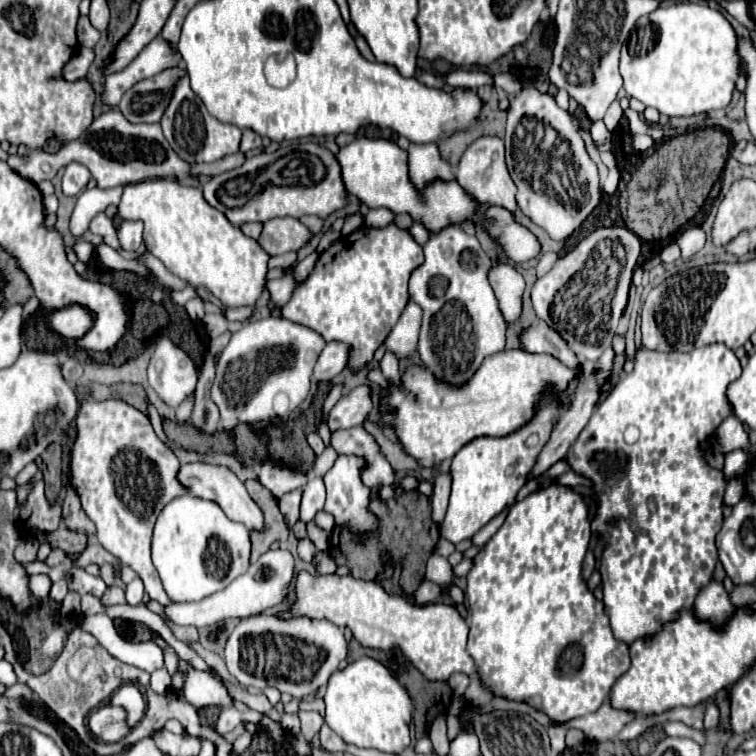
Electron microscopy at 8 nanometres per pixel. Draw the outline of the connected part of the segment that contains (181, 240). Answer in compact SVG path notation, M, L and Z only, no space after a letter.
M157 179L145 181L139 185L127 185L119 203L119 215L123 219L139 219L145 223L143 241L145 247L165 263L165 267L187 281L191 287L205 287L211 295L215 295L225 307L253 307L261 293L265 291L267 271L269 271L269 255L259 247L259 243L247 237L239 227L231 225L229 219L211 207L205 199L201 189L197 187L183 187L177 181Z

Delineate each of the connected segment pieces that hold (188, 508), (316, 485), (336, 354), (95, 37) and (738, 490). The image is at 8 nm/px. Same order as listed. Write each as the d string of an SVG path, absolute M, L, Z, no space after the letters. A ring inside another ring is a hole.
M181 495L167 503L153 531L153 565L171 601L201 601L225 589L249 567L249 531L231 521L215 501Z
M309 477L309 483L303 489L303 499L300 503L300 520L311 521L317 511L321 511L325 505L325 487L319 477Z
M335 341L327 343L313 367L313 379L331 381L347 367L347 357L349 357L349 347L345 343L335 343Z
M87 15L79 17L77 39L79 39L79 45L83 45L83 47L95 47L95 43L99 41L99 31L95 31L95 27L89 23Z
M729 479L725 491L725 505L735 505L745 493L745 483L741 479Z

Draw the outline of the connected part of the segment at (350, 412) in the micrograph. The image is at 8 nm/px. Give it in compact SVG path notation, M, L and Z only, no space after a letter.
M369 385L355 387L349 395L343 395L337 405L329 413L329 427L331 429L349 429L355 425L363 425L373 409L373 397Z

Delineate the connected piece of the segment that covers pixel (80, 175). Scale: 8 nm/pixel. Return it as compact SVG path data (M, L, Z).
M69 163L63 175L63 195L67 197L79 195L87 187L89 179L91 179L91 173L83 163Z

